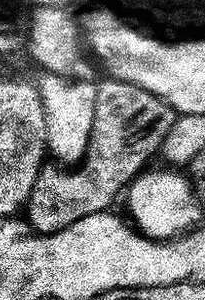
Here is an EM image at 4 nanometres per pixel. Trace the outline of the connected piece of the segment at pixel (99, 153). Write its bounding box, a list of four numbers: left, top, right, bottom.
[26,77,174,235]

